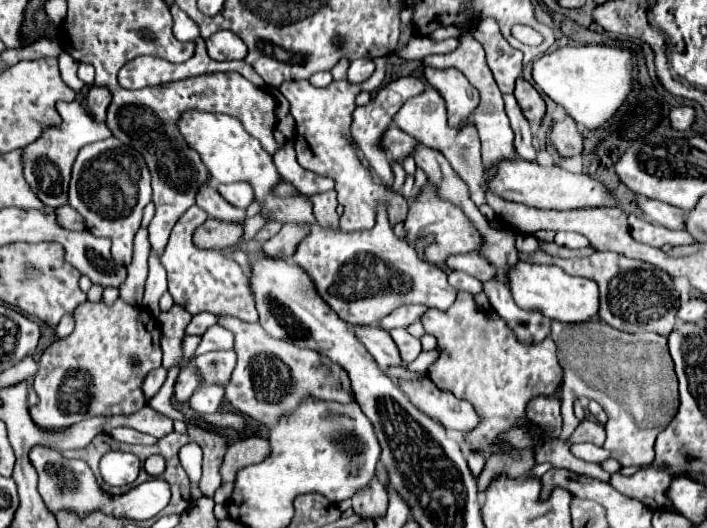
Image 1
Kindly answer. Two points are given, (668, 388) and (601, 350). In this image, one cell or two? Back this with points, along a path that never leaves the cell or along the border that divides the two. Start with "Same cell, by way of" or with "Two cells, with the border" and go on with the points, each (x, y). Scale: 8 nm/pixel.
Same cell, by way of (633, 367)

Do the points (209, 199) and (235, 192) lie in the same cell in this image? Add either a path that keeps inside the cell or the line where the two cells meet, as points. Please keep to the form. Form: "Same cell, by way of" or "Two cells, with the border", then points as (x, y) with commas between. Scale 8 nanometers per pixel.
Two cells, with the border (215, 185), (215, 188), (218, 190), (218, 193), (228, 203), (231, 203), (234, 207), (239, 207), (240, 209), (246, 210)

